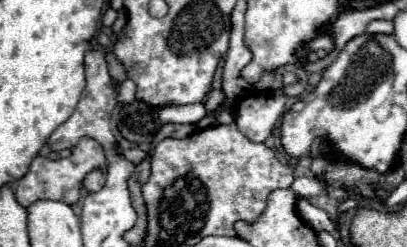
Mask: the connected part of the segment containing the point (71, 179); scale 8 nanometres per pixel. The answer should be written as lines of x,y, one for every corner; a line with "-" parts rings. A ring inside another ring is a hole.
82,138
68,158
48,160
44,156
36,156
30,164
28,174
16,182
16,200
22,208
28,208
38,200
58,200
68,206
74,206
80,198
84,176
96,168
106,168
106,156
102,146
92,138

